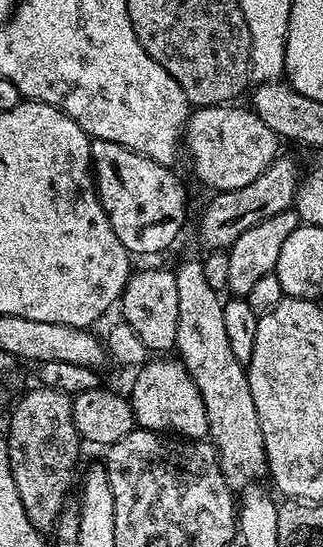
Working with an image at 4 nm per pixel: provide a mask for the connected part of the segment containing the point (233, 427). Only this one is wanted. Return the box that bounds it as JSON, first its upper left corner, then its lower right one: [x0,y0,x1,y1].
[174,260,268,490]

